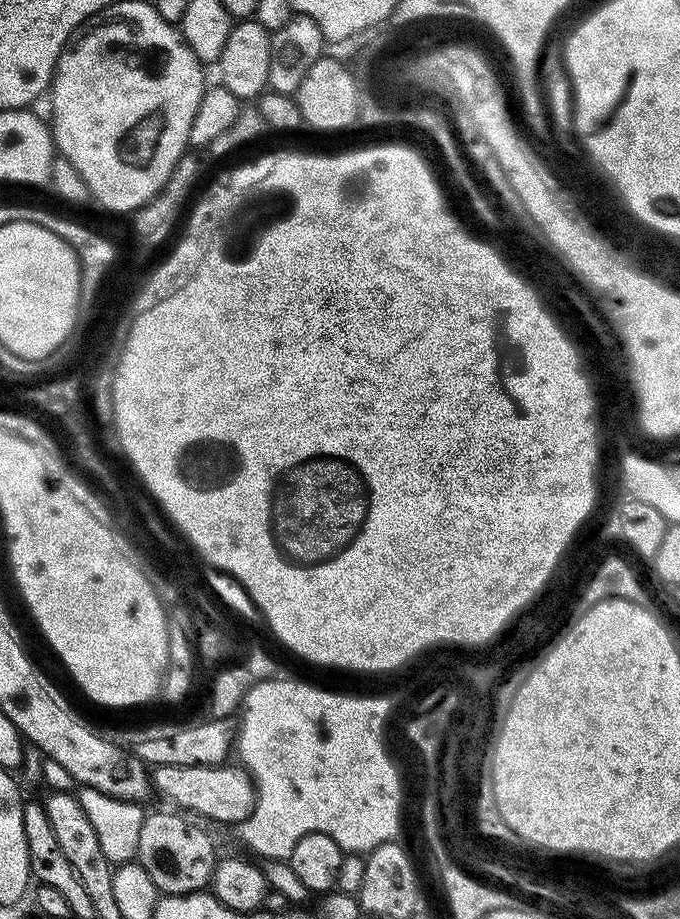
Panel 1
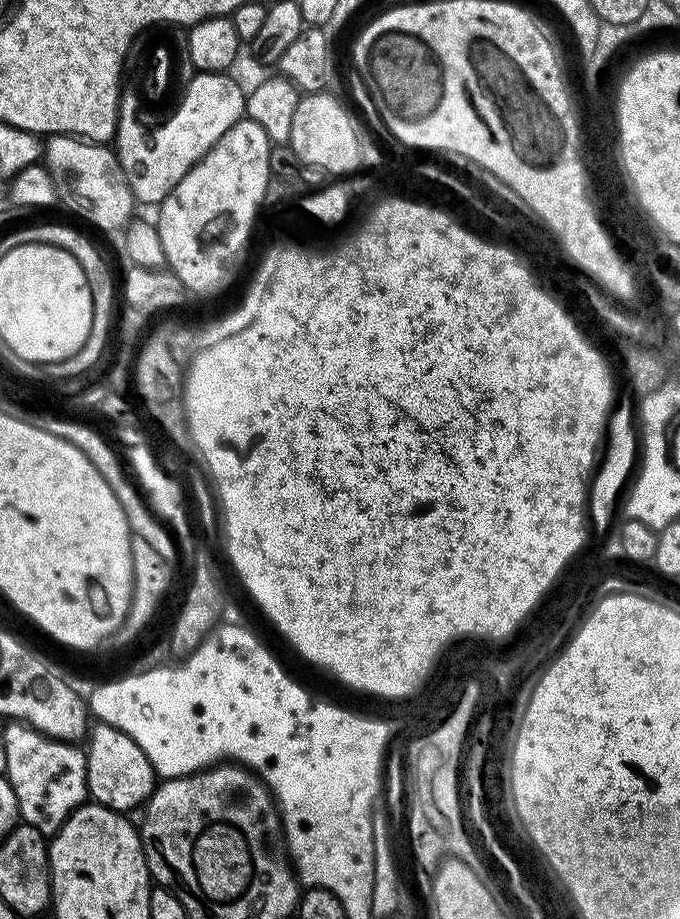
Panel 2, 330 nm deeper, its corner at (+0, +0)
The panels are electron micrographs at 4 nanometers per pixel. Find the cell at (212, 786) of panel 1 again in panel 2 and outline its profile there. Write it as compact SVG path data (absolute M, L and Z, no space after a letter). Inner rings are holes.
M99 722L91 725L86 736L86 755L88 795L95 803L102 804L105 808L128 814L131 808L139 809L156 788L158 783L156 771L154 766L150 766L146 754L142 754L138 742L134 742L134 738L122 734L122 730L114 726Z

